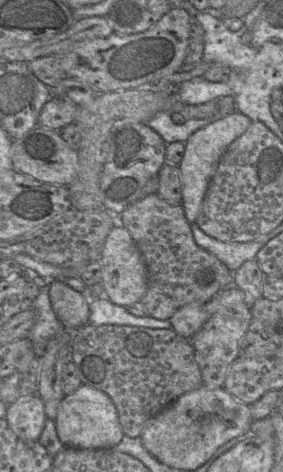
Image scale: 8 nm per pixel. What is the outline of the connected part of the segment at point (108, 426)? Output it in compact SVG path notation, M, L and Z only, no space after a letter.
M85 384L64 397L54 421L59 439L68 447L80 449L114 448L124 436L117 409L110 397Z

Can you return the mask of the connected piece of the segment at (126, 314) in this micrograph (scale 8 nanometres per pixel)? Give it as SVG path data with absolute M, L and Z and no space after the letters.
M105 292L105 298L91 300L90 315L89 315L88 323L91 325L95 325L95 326L112 324L112 325L146 327L146 328L151 328L151 329L171 329L172 328L170 320L159 320L156 318L152 318L150 316L136 317L136 316L132 315L125 307L113 304L108 298L106 298L106 292Z

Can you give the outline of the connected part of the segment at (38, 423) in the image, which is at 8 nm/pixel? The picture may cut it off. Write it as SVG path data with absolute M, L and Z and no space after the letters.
M27 395L7 406L5 419L17 436L39 441L47 415L41 398L38 395Z

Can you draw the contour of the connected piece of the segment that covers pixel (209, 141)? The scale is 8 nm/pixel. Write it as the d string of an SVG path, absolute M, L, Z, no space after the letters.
M235 111L234 113L210 122L197 130L185 142L184 157L179 164L182 179L182 207L186 219L194 224L197 221L206 192L214 175L217 164L225 150L239 138L251 125L251 119Z

